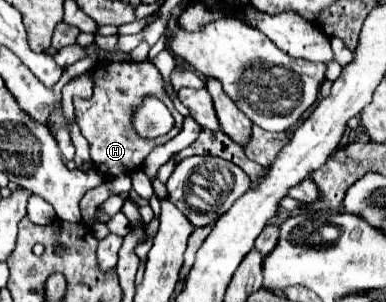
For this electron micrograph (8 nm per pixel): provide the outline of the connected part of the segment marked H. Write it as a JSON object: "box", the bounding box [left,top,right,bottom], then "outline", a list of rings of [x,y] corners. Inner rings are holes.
{"box":[74,62,182,176],"outline":[[[118,62],[118,64],[98,64],[94,74],[94,94],[92,98],[74,98],[74,110],[76,110],[76,122],[82,130],[82,136],[90,144],[90,158],[104,176],[116,176],[122,172],[136,170],[144,158],[150,154],[152,148],[166,144],[172,140],[180,128],[182,128],[182,114],[174,108],[174,102],[164,92],[162,76],[158,74],[156,66],[152,62]],[[144,96],[156,96],[166,104],[174,116],[174,126],[168,134],[160,138],[140,138],[132,126],[132,114],[134,108],[142,104]]]}

